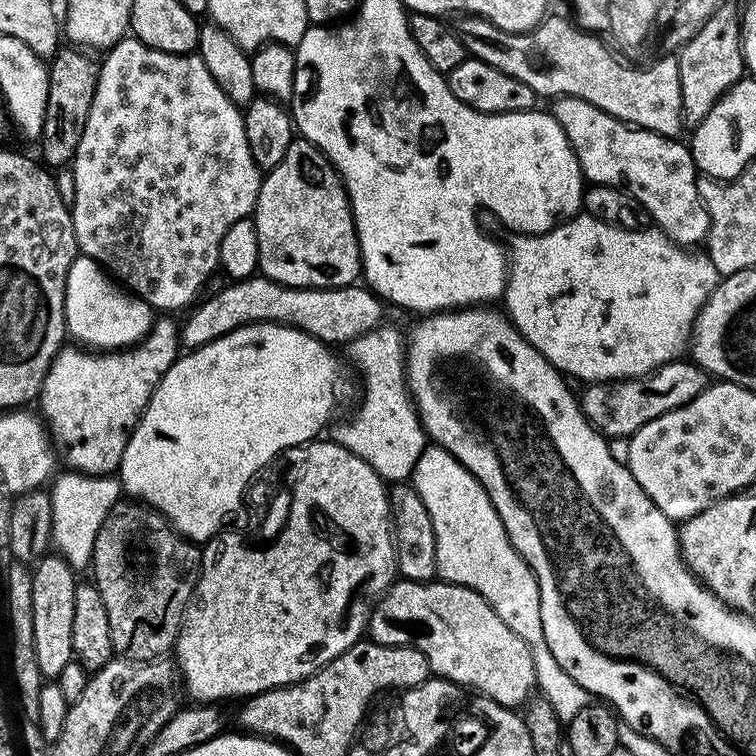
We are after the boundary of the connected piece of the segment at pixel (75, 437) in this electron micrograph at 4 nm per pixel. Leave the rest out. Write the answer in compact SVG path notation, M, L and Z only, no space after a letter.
M153 319L152 329L131 348L85 350L65 346L54 358L40 387L38 412L46 421L53 445L62 450L63 463L65 460L71 471L111 476L119 469L126 442L130 442L140 415L166 370L181 355L180 328L172 320L175 319Z

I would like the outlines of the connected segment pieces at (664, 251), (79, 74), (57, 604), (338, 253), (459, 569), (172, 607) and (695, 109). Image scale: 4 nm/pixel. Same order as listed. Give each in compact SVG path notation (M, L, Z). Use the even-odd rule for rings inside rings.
M577 214L552 228L548 232L539 234L516 234L512 240L512 265L508 268L508 285L504 288L503 311L506 313L513 326L520 331L522 338L538 350L552 363L565 377L573 381L603 382L606 380L633 380L639 376L649 376L671 360L679 360L689 351L692 339L692 327L696 315L710 298L710 294L720 283L722 277L719 270L710 262L710 258L703 251L689 250L687 247L675 242L655 226L630 230L610 226L606 222L596 220L587 214Z
M66 46L59 49L49 63L46 115L43 118L42 134L38 137L41 161L49 169L59 170L67 167L73 157L76 156L78 143L81 142L82 132L86 126L86 118L89 117L90 103L93 102L99 72L99 63L89 56L91 56L89 53L81 49Z
M45 554L32 568L34 582L34 658L38 658L41 677L59 678L62 669L73 663L70 637L74 634L74 590L78 583L78 572L70 567L66 558L59 554Z
M294 138L290 150L286 150L286 158L282 158L278 166L267 169L260 181L254 219L258 230L259 271L269 280L285 284L287 288L341 288L361 279L360 243L348 191L331 162L309 140Z
M429 443L422 450L422 458L418 458L416 469L410 481L416 493L426 502L426 510L430 510L430 518L434 526L436 539L436 571L441 581L449 584L461 584L477 594L488 603L528 644L532 651L536 667L536 688L543 700L554 708L554 714L560 721L569 722L583 707L590 703L590 693L578 686L558 661L550 654L550 646L546 646L546 634L542 634L542 614L540 613L540 591L536 575L530 566L520 557L516 547L510 542L506 530L502 526L502 518L498 518L498 510L494 510L494 502L486 494L486 490L439 444Z
M121 498L113 506L94 540L90 573L106 606L112 651L117 657L126 660L158 660L173 651L180 624L184 621L184 611L188 609L200 577L200 553L201 549L193 541L181 536L161 512L149 508L147 504Z
M726 2L706 18L702 30L694 34L694 38L683 41L679 46L680 52L676 56L678 62L678 82L682 86L682 114L684 115L685 125L695 126L714 110L714 102L734 86L734 82L745 79L746 69L744 67L744 55L742 54L742 42L740 41L740 17L742 15L739 7L735 8L732 2Z

